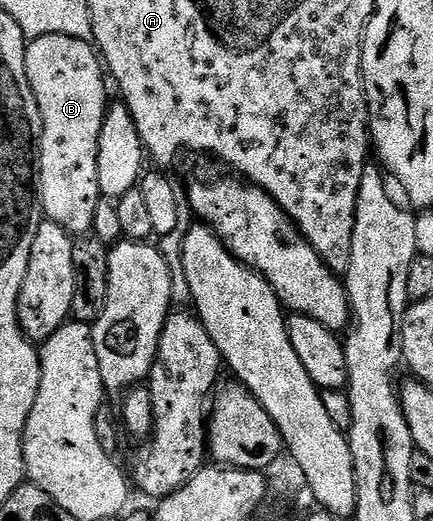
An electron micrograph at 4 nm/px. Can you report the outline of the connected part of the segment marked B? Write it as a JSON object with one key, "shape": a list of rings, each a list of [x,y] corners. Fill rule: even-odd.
{"shape":[[[50,34],[28,41],[25,68],[43,125],[42,135],[37,142],[37,189],[46,221],[61,224],[61,228],[65,228],[72,236],[90,235],[94,213],[101,201],[97,184],[97,152],[101,140],[101,124],[109,105],[105,67],[91,42]]]}

